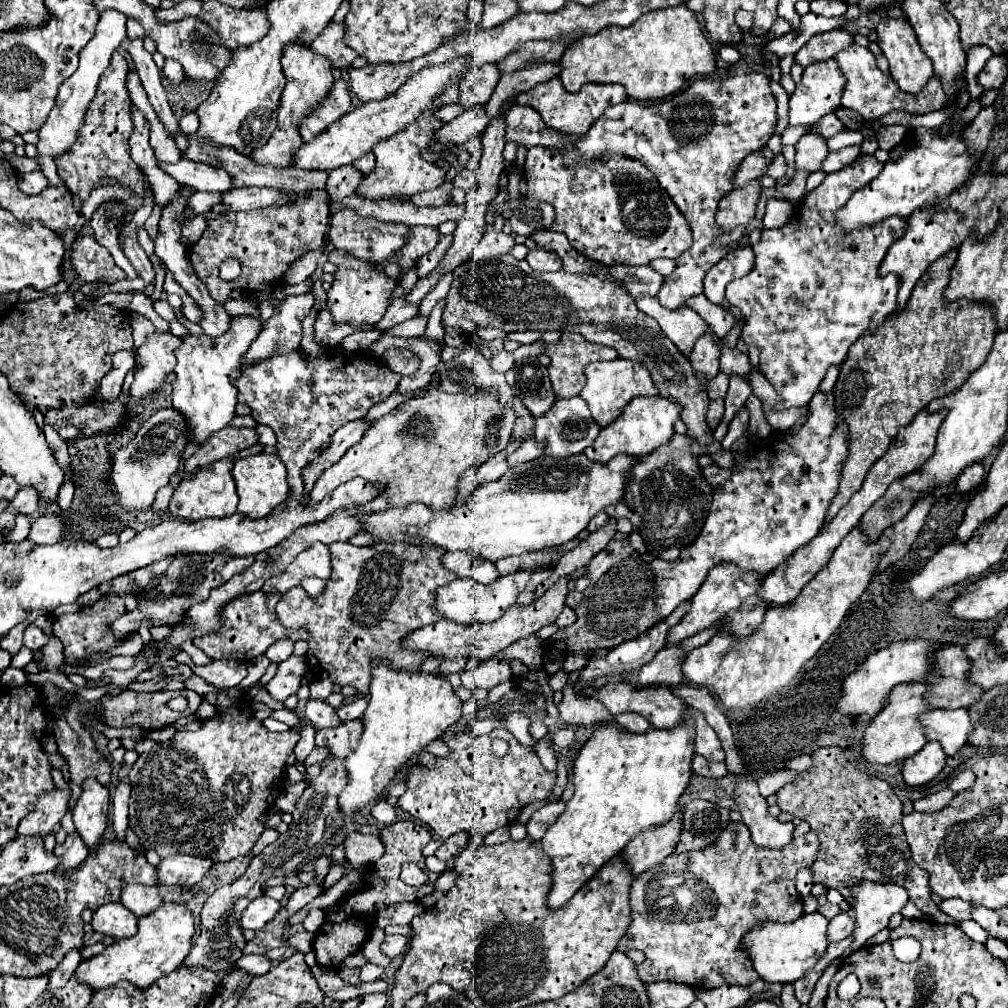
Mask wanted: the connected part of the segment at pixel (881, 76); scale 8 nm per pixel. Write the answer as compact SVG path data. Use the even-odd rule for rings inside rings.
M856 43L838 51L834 55L834 59L836 59L840 71L846 77L846 85L844 85L844 91L842 91L842 107L856 111L866 123L874 123L880 117L888 115L890 111L906 111L906 113L924 115L924 113L930 113L930 111L944 109L950 103L950 97L944 93L942 81L940 81L938 75L932 75L930 81L926 83L926 87L920 93L916 93L916 95L902 93L900 87L896 85L896 81L888 73L882 73L876 67L876 59L874 59L872 51L866 49L866 47L860 47Z

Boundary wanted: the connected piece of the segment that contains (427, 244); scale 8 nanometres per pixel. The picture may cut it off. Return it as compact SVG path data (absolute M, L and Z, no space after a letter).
M412 227L412 237L408 239L406 247L398 253L398 263L402 267L402 273L408 271L420 255L430 253L436 247L438 239L440 235L434 227Z

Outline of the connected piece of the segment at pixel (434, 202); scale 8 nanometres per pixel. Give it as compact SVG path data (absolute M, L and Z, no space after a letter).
M444 181L440 189L432 189L432 191L418 193L416 197L412 197L412 203L418 207L440 207L450 201L450 193L452 193L452 183Z

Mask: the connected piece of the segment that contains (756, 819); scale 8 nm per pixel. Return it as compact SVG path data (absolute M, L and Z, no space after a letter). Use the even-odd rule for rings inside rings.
M752 779L740 781L734 799L742 813L742 821L750 829L752 841L758 847L784 849L792 841L794 823L782 823L768 813L768 803L760 795L756 781Z

